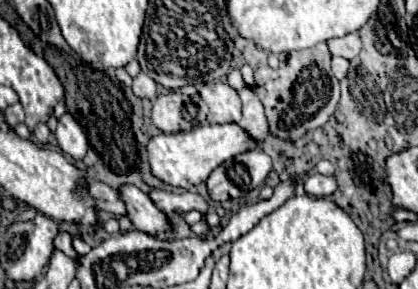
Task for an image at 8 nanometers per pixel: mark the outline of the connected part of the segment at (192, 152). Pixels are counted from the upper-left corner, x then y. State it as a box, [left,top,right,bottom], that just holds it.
[147,124,257,188]

